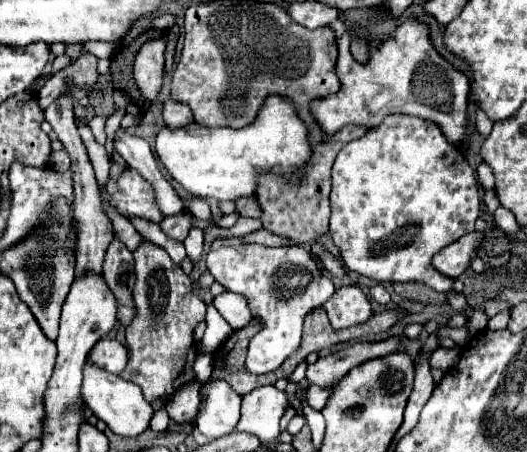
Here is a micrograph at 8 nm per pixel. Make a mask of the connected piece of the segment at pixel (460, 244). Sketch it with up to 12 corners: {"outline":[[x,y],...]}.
{"outline":[[483,231],[463,235],[439,251],[433,265],[457,279],[471,265]]}

